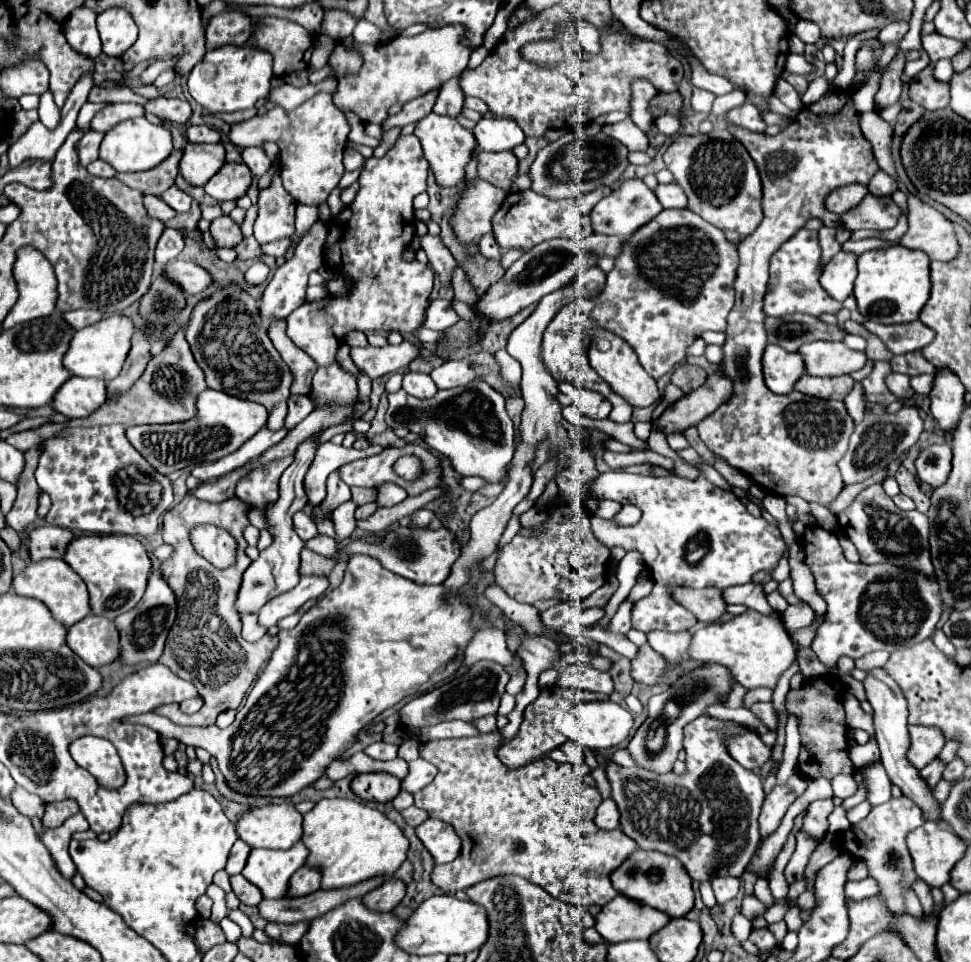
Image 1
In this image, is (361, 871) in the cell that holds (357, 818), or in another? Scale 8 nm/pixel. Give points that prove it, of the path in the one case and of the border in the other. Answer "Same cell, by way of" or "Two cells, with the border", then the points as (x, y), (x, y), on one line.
Same cell, by way of (363, 845)

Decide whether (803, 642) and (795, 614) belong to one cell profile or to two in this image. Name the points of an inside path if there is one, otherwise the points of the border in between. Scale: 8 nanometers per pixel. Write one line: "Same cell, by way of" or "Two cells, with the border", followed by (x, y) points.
Two cells, with the border (791, 634), (793, 634), (801, 628), (809, 626), (813, 621), (815, 621), (816, 618)

